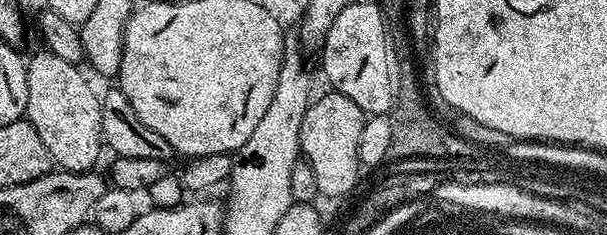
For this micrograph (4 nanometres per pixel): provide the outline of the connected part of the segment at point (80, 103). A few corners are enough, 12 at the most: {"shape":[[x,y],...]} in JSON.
{"shape":[[26,60],[25,119],[63,172],[104,153],[102,101],[83,69]]}

